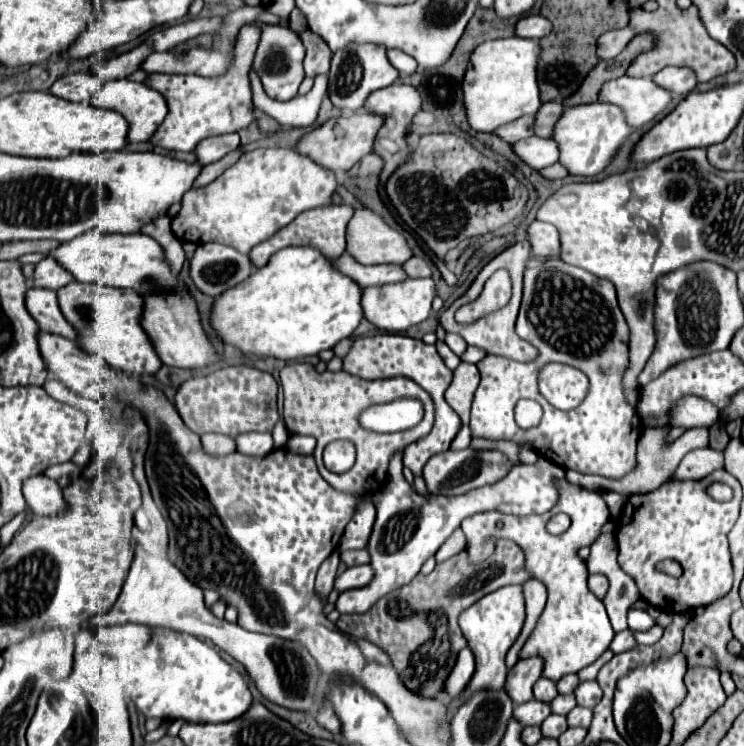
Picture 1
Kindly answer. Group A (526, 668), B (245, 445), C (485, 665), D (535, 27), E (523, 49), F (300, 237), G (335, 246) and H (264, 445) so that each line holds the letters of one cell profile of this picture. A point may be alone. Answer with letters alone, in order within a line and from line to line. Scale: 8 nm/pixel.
A
B H
C
D
E
F G

